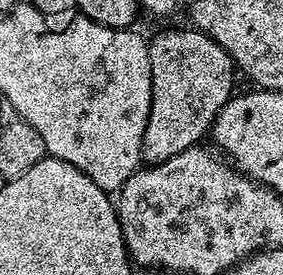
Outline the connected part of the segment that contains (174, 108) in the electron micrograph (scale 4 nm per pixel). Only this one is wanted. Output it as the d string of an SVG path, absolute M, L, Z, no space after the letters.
M192 27L160 31L149 38L147 45L154 102L148 127L144 127L142 161L155 165L172 159L172 155L180 155L180 151L188 151L213 130L216 115L235 92L235 70L227 52L206 33Z

